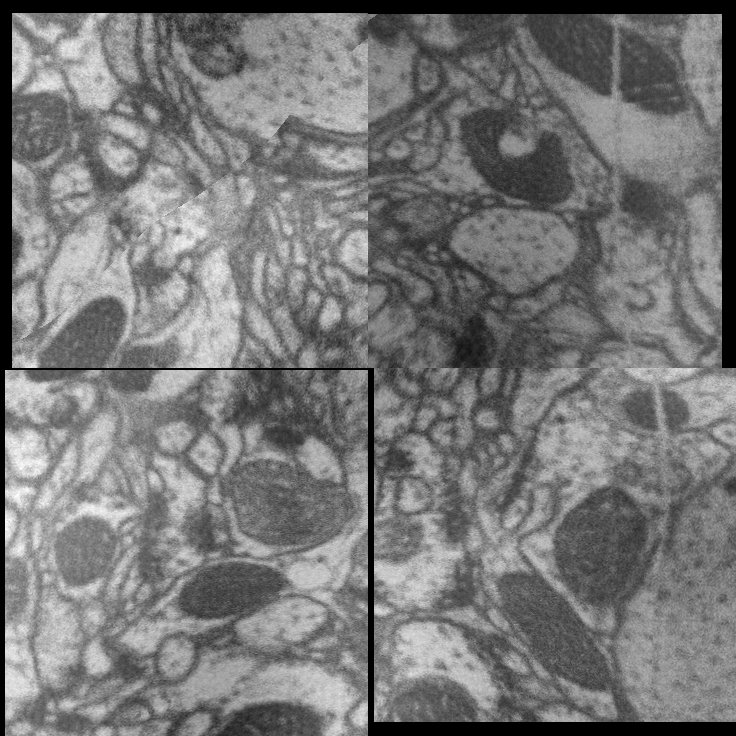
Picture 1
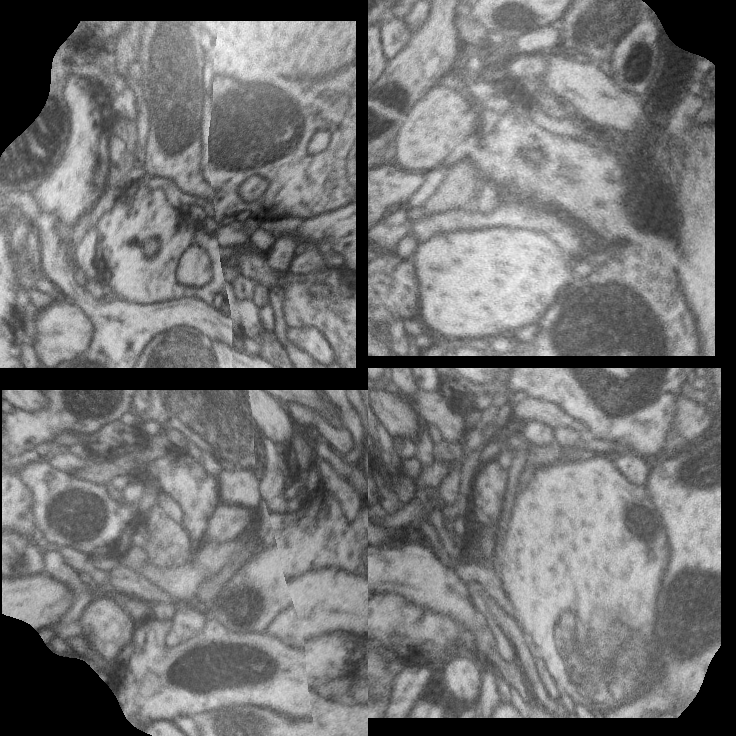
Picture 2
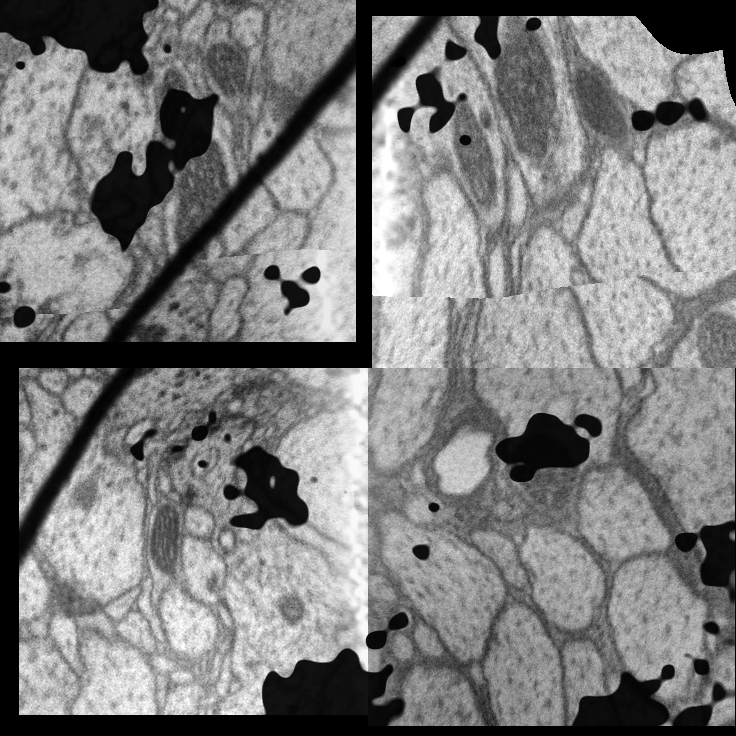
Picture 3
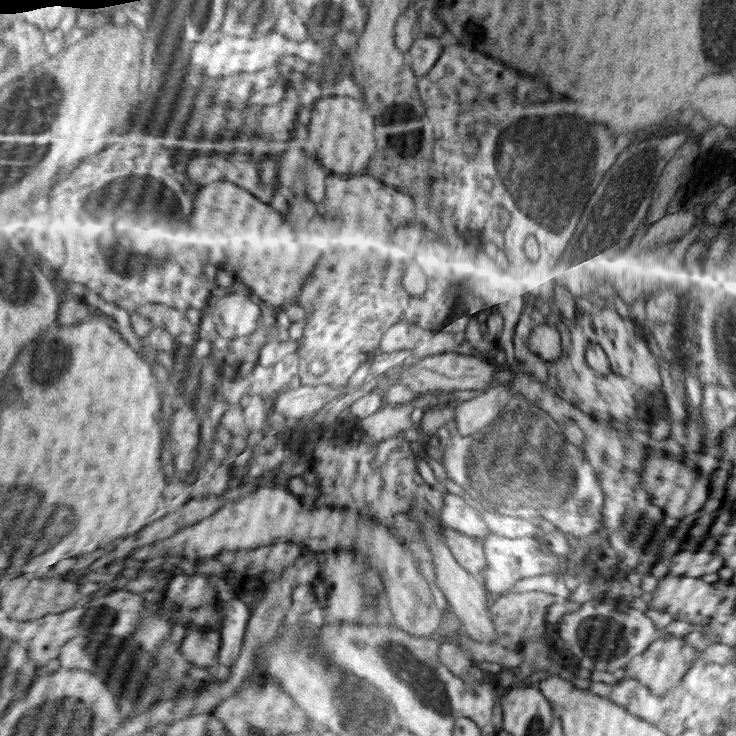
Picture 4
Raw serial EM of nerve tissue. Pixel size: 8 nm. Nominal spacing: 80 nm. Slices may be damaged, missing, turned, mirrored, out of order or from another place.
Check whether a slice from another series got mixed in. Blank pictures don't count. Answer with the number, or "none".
3

